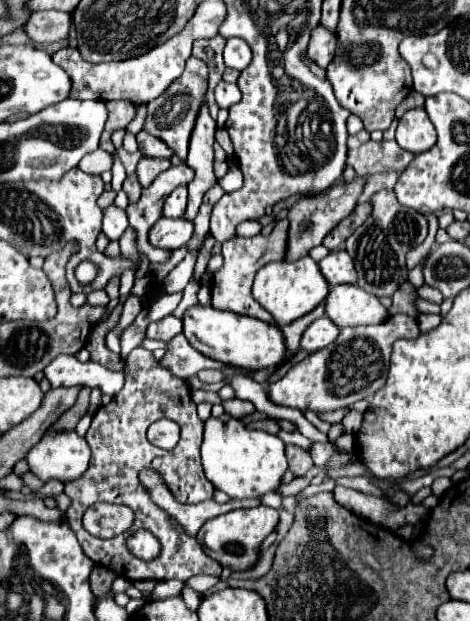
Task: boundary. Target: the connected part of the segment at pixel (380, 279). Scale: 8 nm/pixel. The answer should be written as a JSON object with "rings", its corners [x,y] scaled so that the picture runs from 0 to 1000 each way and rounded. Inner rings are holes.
{"rings":[[[811,308],[794,314],[789,327],[789,349],[734,388],[734,401],[755,424],[760,459],[798,478],[832,478],[866,449],[866,404],[904,388],[913,359],[904,346],[853,330],[836,308]]]}

